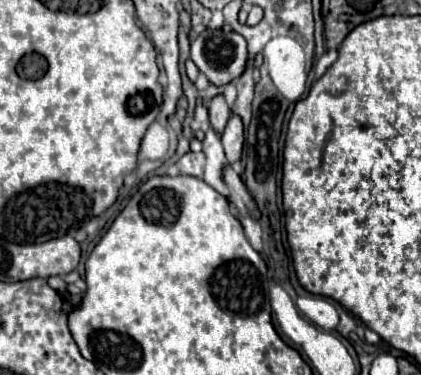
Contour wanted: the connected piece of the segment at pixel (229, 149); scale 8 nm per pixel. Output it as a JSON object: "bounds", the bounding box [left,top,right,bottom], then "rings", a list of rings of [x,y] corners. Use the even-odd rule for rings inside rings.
{"bounds":[223,114,243,162],"rings":[[[233,114],[223,130],[223,146],[225,146],[225,154],[229,162],[235,162],[241,158],[241,150],[243,150],[243,122],[237,114]]]}

